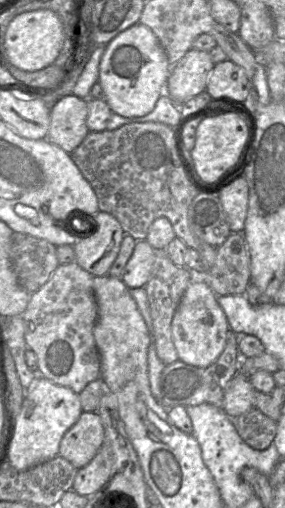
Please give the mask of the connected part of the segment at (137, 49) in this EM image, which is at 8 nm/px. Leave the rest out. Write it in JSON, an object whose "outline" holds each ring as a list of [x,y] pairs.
{"outline":[[[137,23],[118,34],[105,46],[99,65],[98,82],[104,91],[105,101],[114,114],[125,118],[143,117],[153,111],[159,97],[165,93],[170,70],[170,62],[158,38],[150,28]]]}

